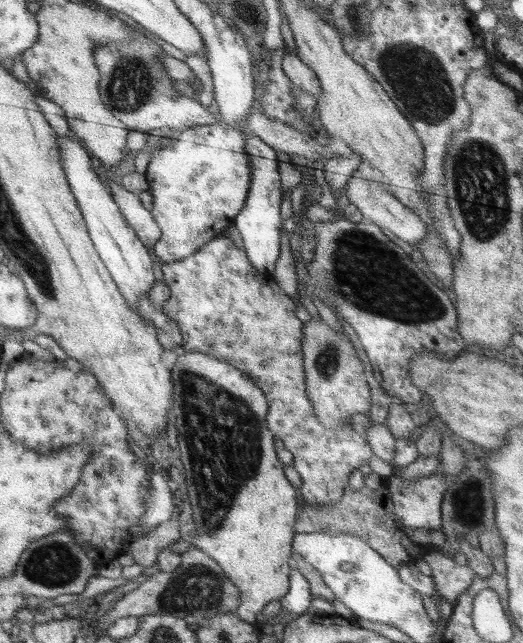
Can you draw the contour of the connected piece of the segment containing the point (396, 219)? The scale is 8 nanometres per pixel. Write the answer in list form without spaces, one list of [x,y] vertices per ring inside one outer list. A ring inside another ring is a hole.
[[[358,167],[348,179],[346,186],[346,196],[349,198],[350,204],[358,207],[365,221],[373,222],[379,227],[387,228],[393,232],[398,238],[402,239],[410,245],[416,245],[420,240],[424,240],[428,225],[425,221],[408,207],[404,206],[396,197],[388,194],[387,191],[380,187],[379,182],[365,178],[360,178],[360,168]]]

